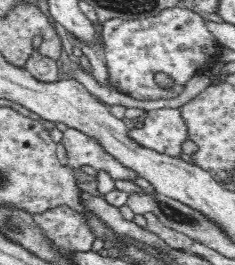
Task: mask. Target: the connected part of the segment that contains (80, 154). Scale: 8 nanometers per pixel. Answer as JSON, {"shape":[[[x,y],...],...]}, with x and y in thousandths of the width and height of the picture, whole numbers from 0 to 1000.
{"shape":[[[306,483],[268,498],[260,521],[277,551],[289,611],[311,634],[340,634],[357,619],[383,619],[417,645],[443,642],[489,679],[566,679],[587,672],[570,649],[528,638],[528,630],[485,604],[468,581],[443,574],[379,513],[353,498]]]}

